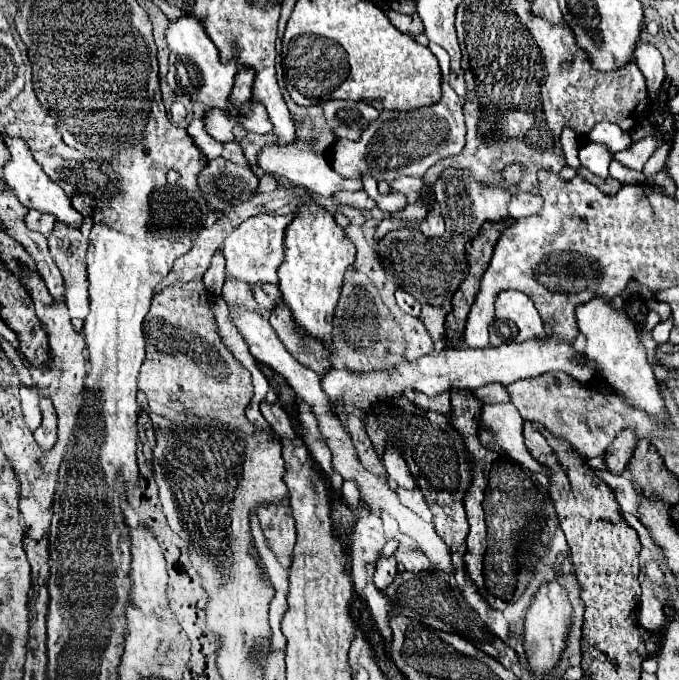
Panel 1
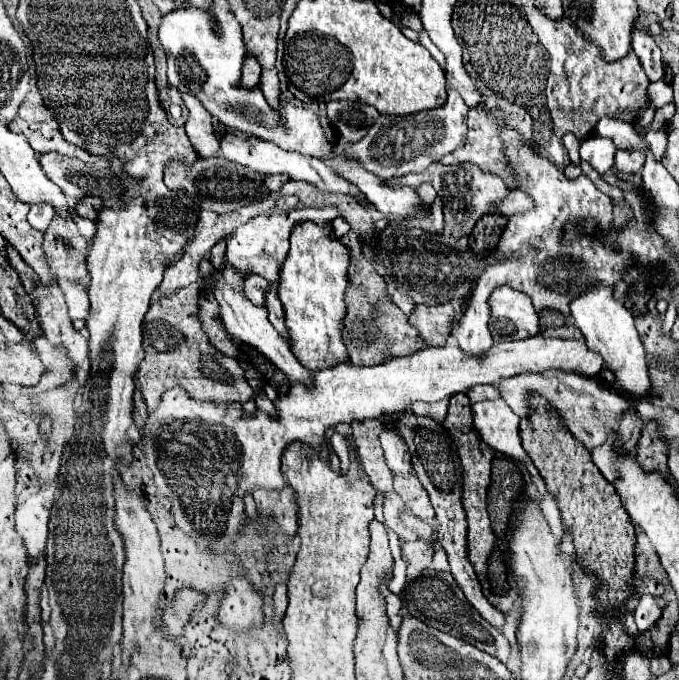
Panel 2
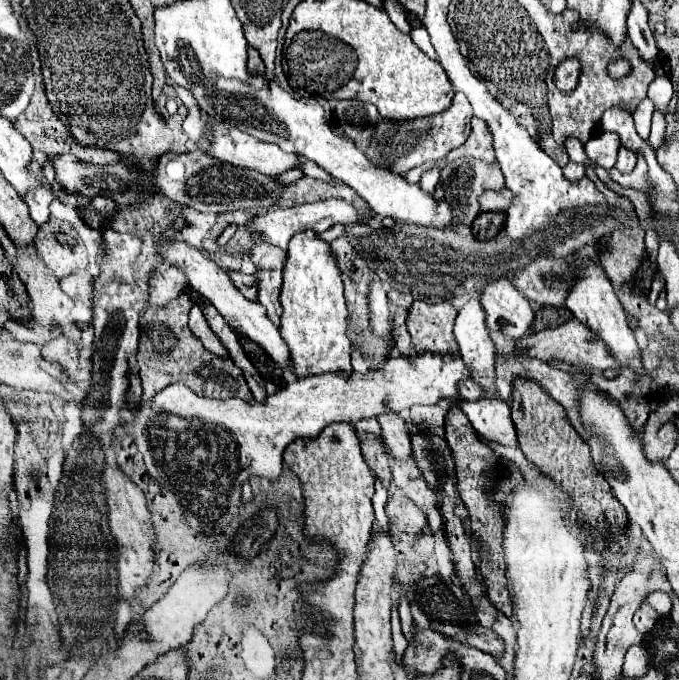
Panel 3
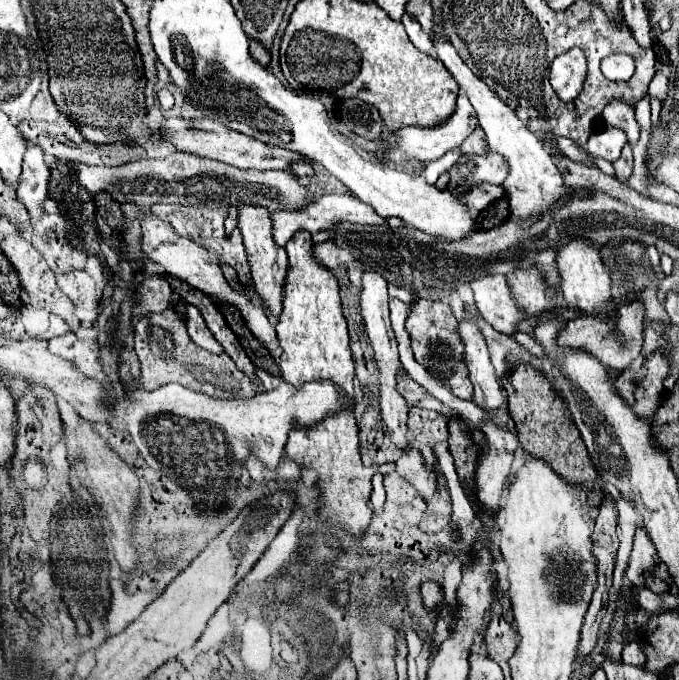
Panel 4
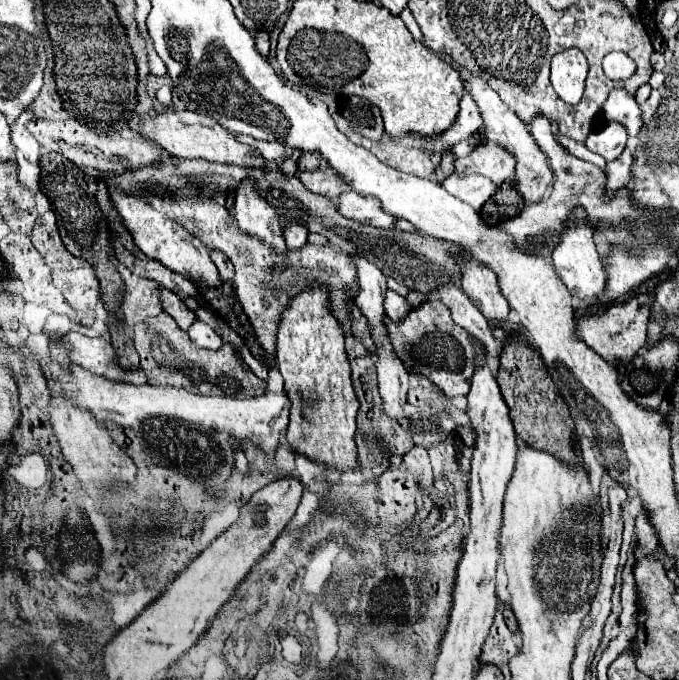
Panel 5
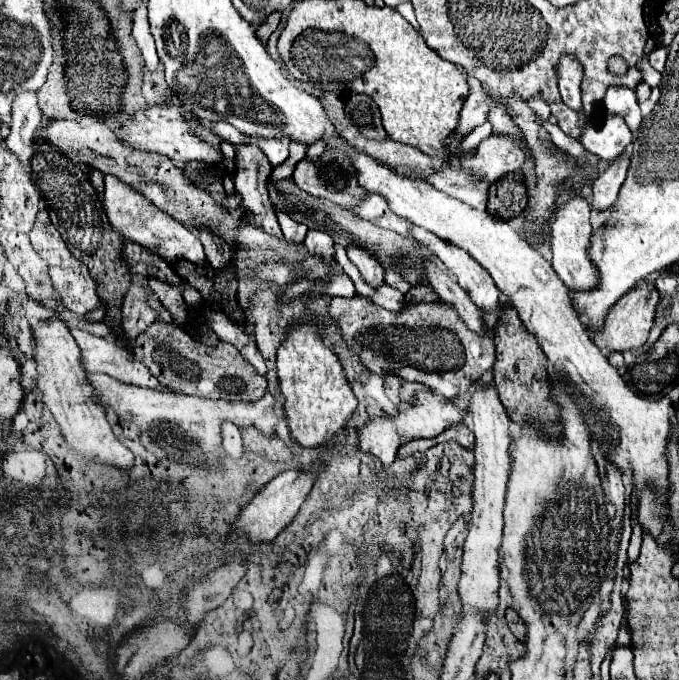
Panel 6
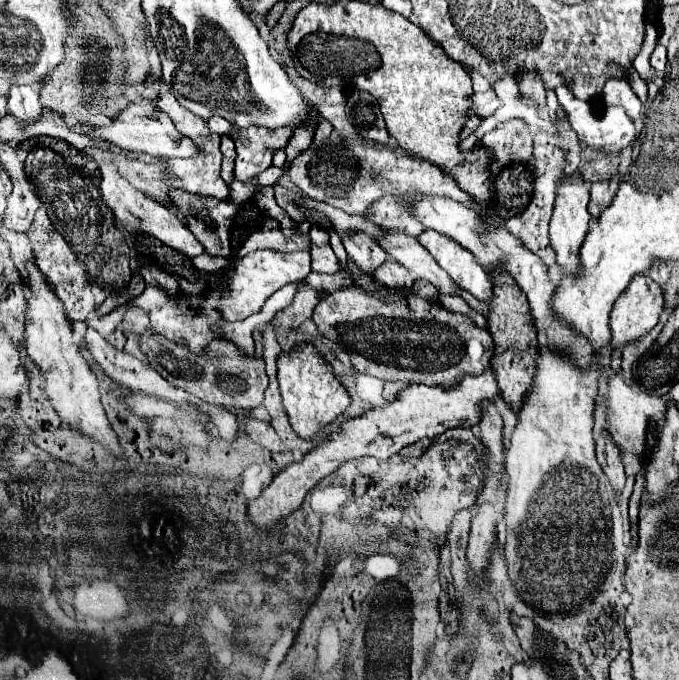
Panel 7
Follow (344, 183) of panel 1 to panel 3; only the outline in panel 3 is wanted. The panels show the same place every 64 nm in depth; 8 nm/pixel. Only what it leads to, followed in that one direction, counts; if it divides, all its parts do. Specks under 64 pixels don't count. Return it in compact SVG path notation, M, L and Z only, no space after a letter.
M220 122L220 124L214 124L212 126L212 132L214 132L214 146L208 146L206 140L200 142L200 148L204 152L208 152L210 156L216 156L218 160L224 160L232 166L238 166L238 168L250 168L250 170L256 170L256 172L262 172L266 176L278 176L286 170L292 170L292 168L298 168L304 172L304 176L310 176L310 178L316 178L316 180L322 180L322 182L332 182L336 184L336 180L332 180L332 176L328 176L328 172L324 172L324 168L320 168L318 164L314 164L312 160L306 160L304 156L296 156L296 154L288 154L288 152L282 152L276 144L270 144L270 142L262 142L262 140L256 140L254 136L248 136L246 132L230 126L228 122Z

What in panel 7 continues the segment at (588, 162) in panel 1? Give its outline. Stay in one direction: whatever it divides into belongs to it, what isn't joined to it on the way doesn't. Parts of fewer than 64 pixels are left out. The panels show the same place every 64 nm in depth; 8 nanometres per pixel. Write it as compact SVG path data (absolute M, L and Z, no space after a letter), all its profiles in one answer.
M562 84L562 86L556 88L556 96L558 96L560 106L566 108L568 122L572 124L572 128L578 134L578 138L580 138L582 144L586 144L586 146L590 146L594 150L600 150L604 154L618 154L618 152L622 152L624 148L628 148L632 144L636 130L634 130L632 120L624 114L622 106L616 106L616 108L614 106L607 107L604 115L598 118L598 116L592 114L590 104L582 102L582 100L576 100L576 96L572 96L572 90L566 84Z

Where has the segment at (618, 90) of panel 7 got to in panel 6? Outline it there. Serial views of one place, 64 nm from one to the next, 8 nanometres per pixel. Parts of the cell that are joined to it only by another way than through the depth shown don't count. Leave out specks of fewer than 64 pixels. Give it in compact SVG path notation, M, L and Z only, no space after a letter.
M610 86L604 96L604 106L608 114L618 114L620 118L624 118L628 128L632 128L632 132L638 132L642 114L640 114L640 106L636 102L634 90L624 86Z

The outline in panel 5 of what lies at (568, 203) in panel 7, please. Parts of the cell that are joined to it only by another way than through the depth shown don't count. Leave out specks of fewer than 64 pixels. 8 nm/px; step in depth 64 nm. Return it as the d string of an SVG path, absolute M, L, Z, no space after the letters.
M578 208L570 214L568 230L560 236L560 242L552 252L552 262L554 262L556 274L560 276L560 280L568 288L568 292L572 292L572 296L578 296L580 300L590 300L590 298L600 296L600 292L604 292L608 274L606 274L606 268L594 246L592 228L590 228L590 224L586 224L586 212L582 208Z

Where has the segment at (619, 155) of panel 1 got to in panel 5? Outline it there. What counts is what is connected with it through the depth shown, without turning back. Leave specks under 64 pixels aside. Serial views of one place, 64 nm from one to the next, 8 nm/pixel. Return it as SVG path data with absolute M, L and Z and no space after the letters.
M626 148L616 160L608 162L606 166L606 176L608 176L608 192L614 192L616 188L622 188L626 186L630 180L632 180L632 154L630 150Z

